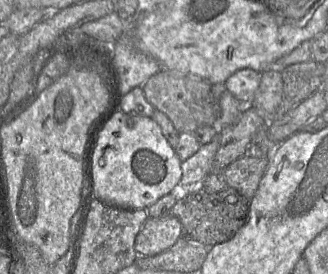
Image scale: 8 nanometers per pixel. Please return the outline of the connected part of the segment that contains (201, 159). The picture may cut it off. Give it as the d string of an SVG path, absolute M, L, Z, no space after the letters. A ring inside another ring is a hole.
M219 135L215 136L211 142L201 145L193 156L181 163L182 177L180 183L184 191L177 196L177 199L201 190L201 182L212 172L212 165L218 148Z

